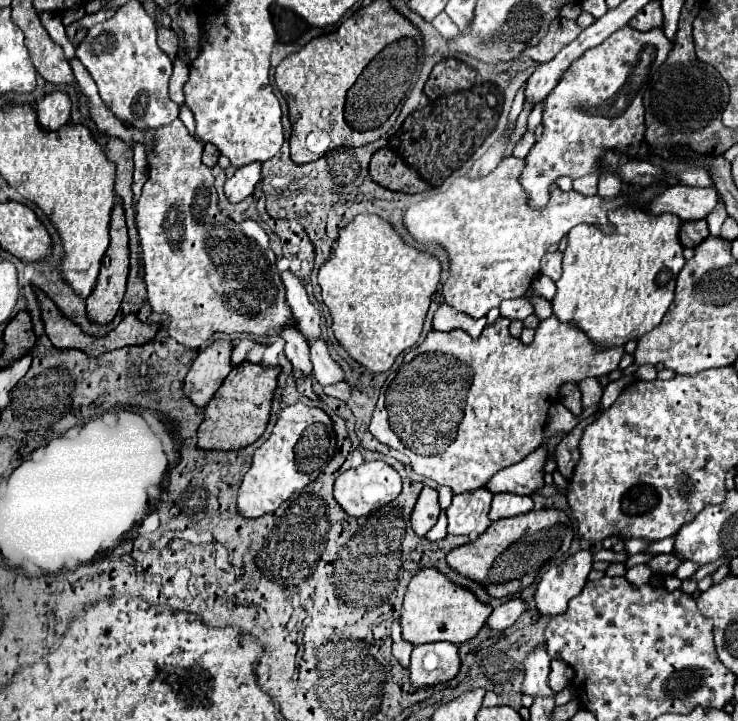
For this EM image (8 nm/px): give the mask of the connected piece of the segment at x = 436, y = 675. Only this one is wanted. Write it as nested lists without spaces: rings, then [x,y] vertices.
[[[429,642],[413,648],[409,664],[413,686],[447,682],[459,672],[459,654],[453,642]]]

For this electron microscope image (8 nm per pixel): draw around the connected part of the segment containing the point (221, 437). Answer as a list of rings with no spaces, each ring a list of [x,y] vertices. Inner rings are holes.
[[[241,362],[233,366],[221,388],[215,392],[215,396],[207,404],[207,414],[199,426],[199,448],[221,448],[221,450],[233,450],[233,448],[243,448],[255,442],[267,428],[269,422],[269,410],[271,410],[271,400],[275,394],[277,378],[279,378],[281,368],[273,366],[267,368],[263,364],[251,364],[251,362]]]

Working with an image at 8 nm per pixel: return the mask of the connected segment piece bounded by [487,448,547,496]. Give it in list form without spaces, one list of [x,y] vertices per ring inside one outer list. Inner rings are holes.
[[[537,448],[529,456],[525,456],[521,462],[499,470],[491,480],[489,480],[489,490],[493,494],[499,492],[513,492],[513,494],[527,494],[533,496],[537,490],[545,488],[545,450]]]

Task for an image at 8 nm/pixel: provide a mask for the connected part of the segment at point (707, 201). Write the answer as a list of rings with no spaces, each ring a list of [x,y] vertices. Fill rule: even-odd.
[[[685,184],[669,186],[663,194],[659,194],[647,208],[653,214],[671,212],[681,220],[701,220],[707,218],[719,204],[719,194],[713,188],[695,188]]]

